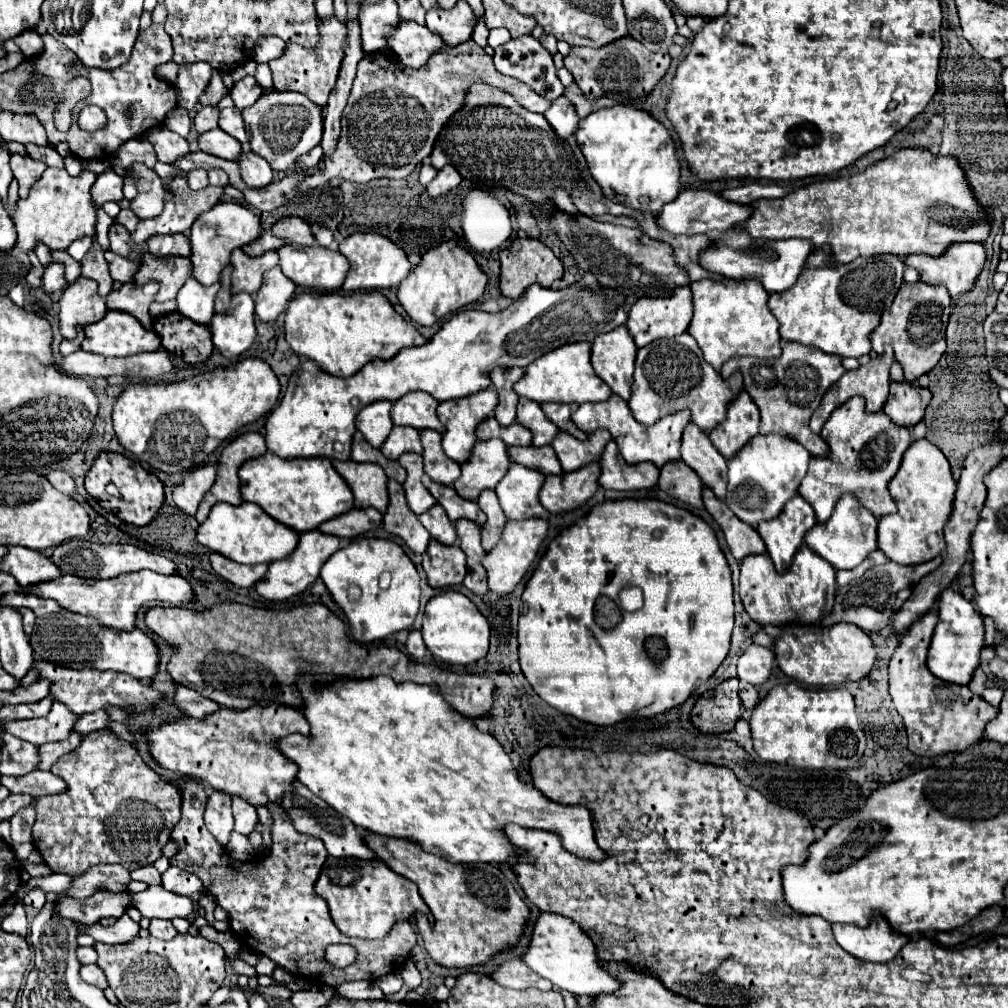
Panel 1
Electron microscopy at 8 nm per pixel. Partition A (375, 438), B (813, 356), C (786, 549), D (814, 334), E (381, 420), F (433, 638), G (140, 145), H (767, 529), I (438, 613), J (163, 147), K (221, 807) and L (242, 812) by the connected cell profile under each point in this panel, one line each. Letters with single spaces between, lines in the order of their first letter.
A E
B
C H
D
F I
G
J
K
L

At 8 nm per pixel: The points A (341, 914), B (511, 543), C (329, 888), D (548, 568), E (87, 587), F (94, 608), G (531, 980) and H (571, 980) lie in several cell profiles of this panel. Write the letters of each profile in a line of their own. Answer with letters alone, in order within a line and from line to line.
A C
B
D
E F
G
H

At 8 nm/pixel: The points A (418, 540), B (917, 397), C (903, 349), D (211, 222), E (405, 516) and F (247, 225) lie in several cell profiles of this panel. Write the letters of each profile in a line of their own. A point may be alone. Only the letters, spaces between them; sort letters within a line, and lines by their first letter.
A E
B
C
D F

